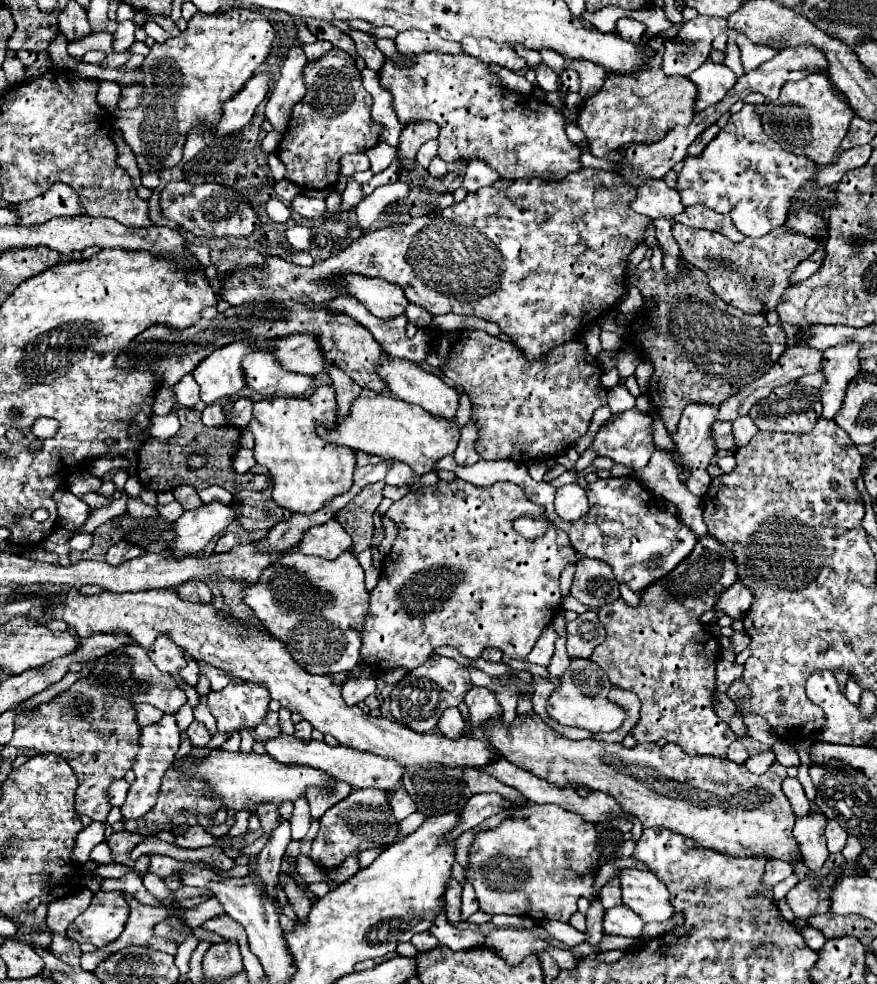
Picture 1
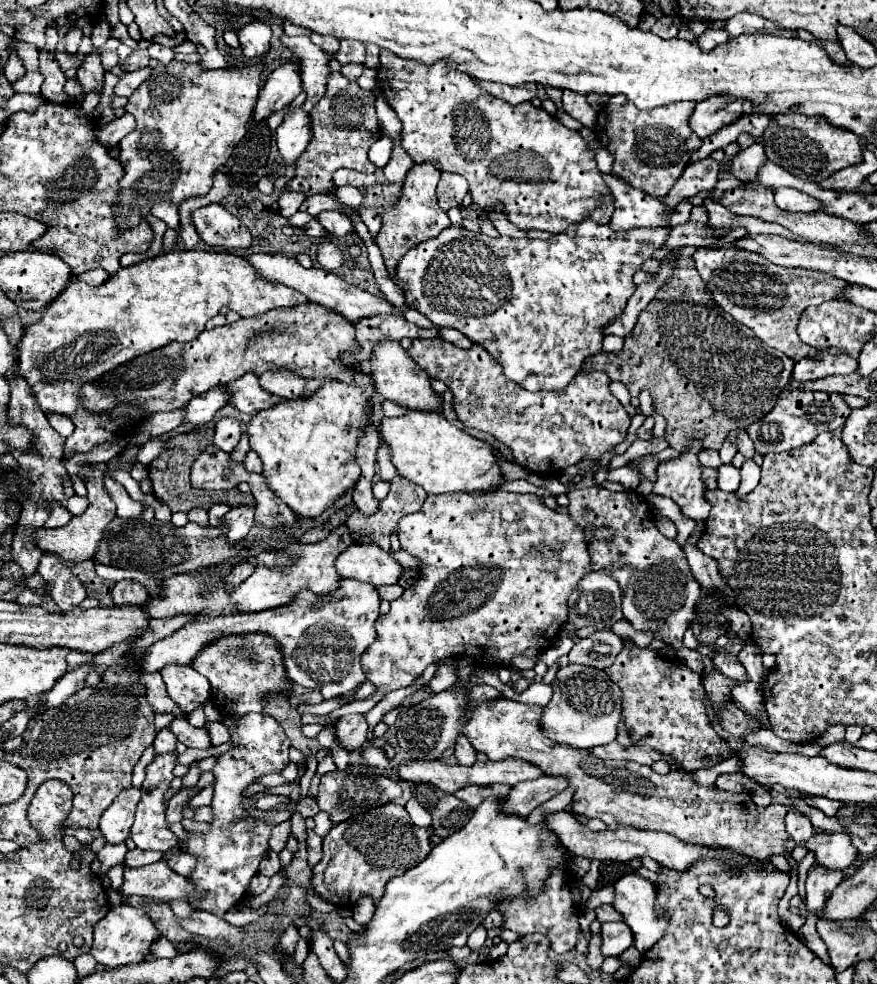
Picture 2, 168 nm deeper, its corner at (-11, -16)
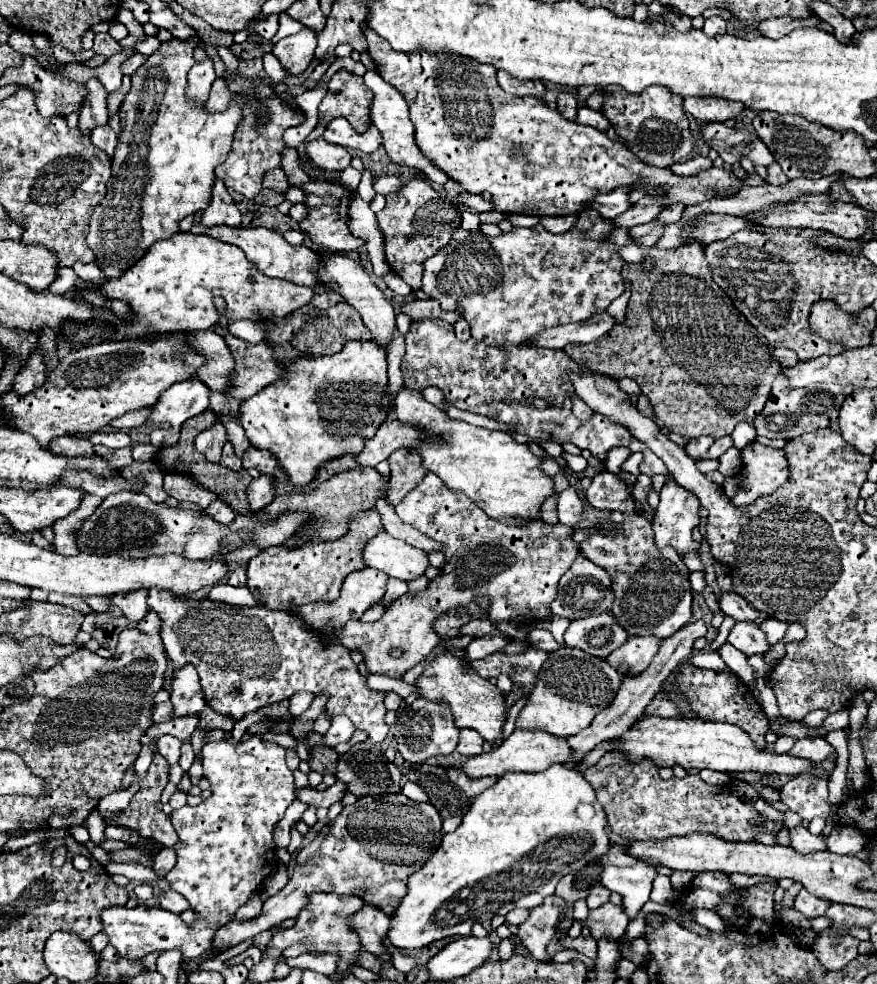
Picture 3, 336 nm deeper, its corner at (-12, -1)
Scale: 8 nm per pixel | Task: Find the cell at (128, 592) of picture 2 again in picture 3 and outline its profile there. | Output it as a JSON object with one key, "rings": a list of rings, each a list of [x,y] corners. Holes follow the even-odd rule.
{"rings":[[[140,589],[136,593],[118,593],[116,597],[112,597],[112,603],[122,611],[122,615],[128,621],[138,623],[148,613],[146,597],[148,597],[148,591]]]}

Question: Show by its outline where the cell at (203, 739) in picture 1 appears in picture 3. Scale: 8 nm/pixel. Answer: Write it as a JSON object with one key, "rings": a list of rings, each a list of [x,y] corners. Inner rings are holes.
{"rings":[[[166,701],[166,703],[156,703],[154,709],[152,709],[152,721],[154,723],[162,723],[162,721],[170,721],[172,713],[172,703]]]}

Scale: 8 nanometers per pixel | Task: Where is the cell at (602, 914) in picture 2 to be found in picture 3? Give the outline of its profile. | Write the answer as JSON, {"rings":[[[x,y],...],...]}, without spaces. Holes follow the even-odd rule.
{"rings":[[[596,885],[588,891],[588,897],[586,897],[586,903],[588,903],[588,909],[596,909],[598,905],[604,905],[608,903],[608,897],[610,897],[610,891],[602,885]]]}

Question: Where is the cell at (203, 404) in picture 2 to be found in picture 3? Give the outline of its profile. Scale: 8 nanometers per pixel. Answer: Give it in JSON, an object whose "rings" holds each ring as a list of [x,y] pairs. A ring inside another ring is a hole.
{"rings":[[[188,379],[172,385],[160,395],[160,401],[148,415],[148,425],[170,425],[178,429],[186,419],[200,415],[208,409],[210,393],[208,387],[198,379]]]}

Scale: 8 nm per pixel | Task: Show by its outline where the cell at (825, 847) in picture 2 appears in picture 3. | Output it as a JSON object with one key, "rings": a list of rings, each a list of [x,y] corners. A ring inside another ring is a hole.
{"rings":[[[794,827],[794,829],[788,829],[788,835],[790,835],[790,847],[796,851],[796,853],[802,853],[802,855],[808,855],[808,853],[814,853],[814,851],[824,851],[826,849],[826,839],[822,835],[812,835],[806,827]]]}

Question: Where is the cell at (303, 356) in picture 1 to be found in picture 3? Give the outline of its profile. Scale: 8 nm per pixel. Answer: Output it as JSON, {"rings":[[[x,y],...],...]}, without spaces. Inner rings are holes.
{"rings":[[[220,324],[212,330],[224,335],[228,347],[232,349],[232,357],[236,357],[236,377],[232,377],[232,397],[244,401],[250,399],[254,393],[264,389],[266,385],[280,379],[282,369],[280,363],[272,357],[272,349],[266,343],[250,345],[232,333],[224,331]]]}

